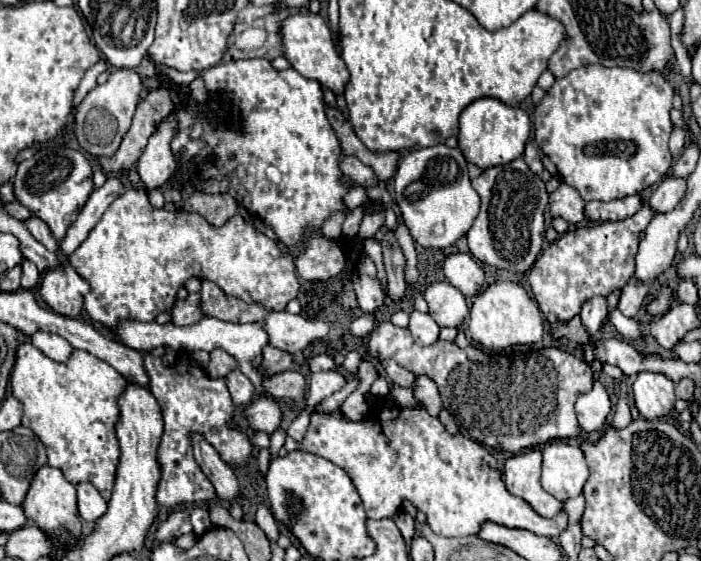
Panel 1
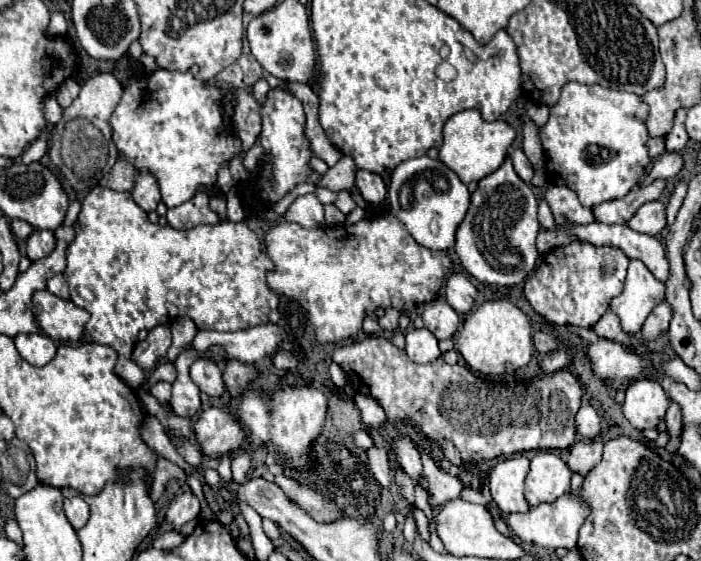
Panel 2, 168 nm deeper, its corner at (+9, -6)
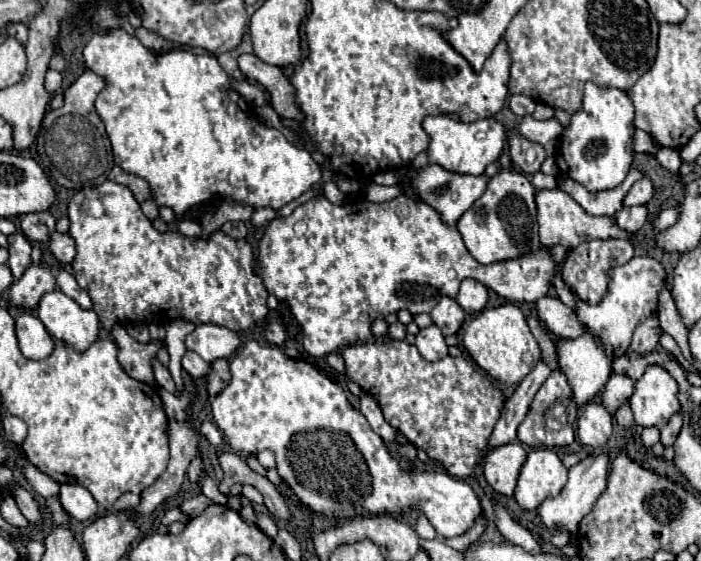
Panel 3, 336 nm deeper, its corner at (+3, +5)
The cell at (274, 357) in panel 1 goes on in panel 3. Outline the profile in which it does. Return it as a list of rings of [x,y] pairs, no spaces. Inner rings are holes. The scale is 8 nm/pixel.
[[[219,359],[211,363],[211,373],[209,373],[209,383],[207,383],[207,391],[211,395],[221,393],[229,383],[231,383],[231,371],[229,371],[229,361],[227,359]]]

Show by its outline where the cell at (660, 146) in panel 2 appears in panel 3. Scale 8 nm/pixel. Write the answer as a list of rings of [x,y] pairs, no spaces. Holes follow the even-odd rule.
[[[637,129],[637,131],[635,131],[635,151],[637,151],[637,153],[657,155],[659,149],[661,149],[661,147],[655,143],[655,139],[653,139],[647,131],[643,131],[643,129]]]

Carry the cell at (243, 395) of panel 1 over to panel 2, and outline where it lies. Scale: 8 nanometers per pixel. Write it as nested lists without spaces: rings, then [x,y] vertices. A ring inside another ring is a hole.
[[[197,358],[191,364],[191,380],[207,396],[221,396],[225,392],[225,384],[221,380],[221,368],[211,360]]]

